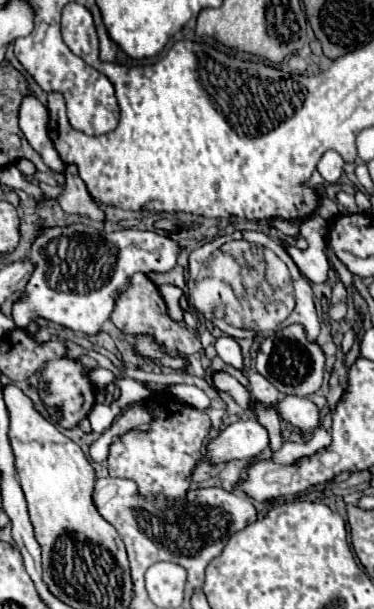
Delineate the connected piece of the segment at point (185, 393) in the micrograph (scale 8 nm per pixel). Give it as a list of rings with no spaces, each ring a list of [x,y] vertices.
[[[173,385],[169,387],[165,393],[177,397],[179,401],[183,401],[185,405],[191,405],[195,409],[201,409],[205,411],[209,405],[211,405],[211,399],[197,387],[191,387],[191,385]]]

